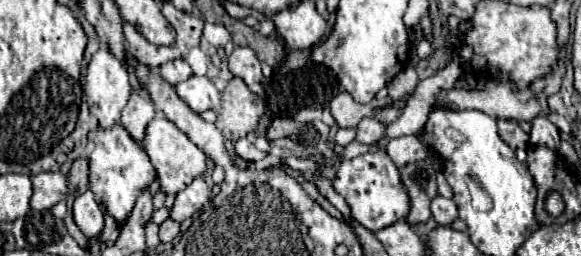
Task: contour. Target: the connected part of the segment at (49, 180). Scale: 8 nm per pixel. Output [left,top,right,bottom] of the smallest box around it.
[30,172,66,210]

